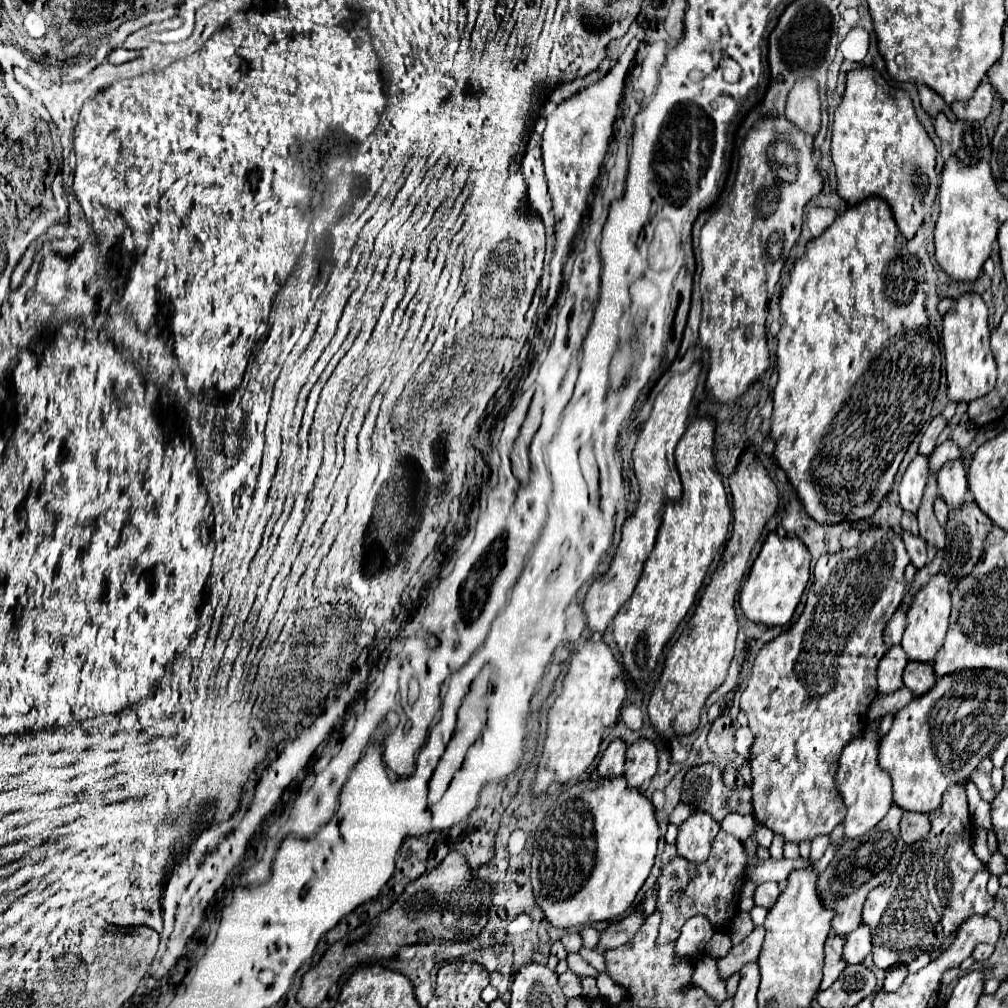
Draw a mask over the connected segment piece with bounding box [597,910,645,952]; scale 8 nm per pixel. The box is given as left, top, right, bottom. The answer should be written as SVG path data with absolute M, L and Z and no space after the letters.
M637 910L629 918L623 918L621 922L611 924L609 928L605 928L601 932L601 938L597 942L597 950L599 952L607 952L607 950L613 950L613 948L629 942L629 938L633 938L633 934L641 928L641 922L645 922L645 920L643 920L641 912Z

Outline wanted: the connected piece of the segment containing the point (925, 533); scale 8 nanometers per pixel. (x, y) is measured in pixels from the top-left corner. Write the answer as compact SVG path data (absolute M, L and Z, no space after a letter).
M931 476L929 482L927 482L927 488L925 488L925 496L923 496L923 504L917 512L917 520L919 520L919 536L935 546L937 550L943 550L945 546L945 530L939 526L939 522L935 520L935 514L933 514L933 500L937 498L937 478Z

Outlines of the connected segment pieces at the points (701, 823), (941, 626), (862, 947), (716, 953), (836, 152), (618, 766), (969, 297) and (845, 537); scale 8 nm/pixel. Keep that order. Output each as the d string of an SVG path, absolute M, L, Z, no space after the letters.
M705 812L691 814L681 826L677 834L677 854L689 858L691 862L703 862L709 856L711 842L719 832L719 824L709 818Z
M935 574L925 588L919 590L919 594L913 600L913 606L907 614L907 628L903 632L901 646L909 660L913 662L933 662L937 652L943 646L947 624L949 624L949 610L951 610L951 594L949 594L949 582L943 574Z
M861 924L857 930L853 930L845 938L843 960L847 964L861 964L867 954L871 954L871 930L869 930L869 926Z
M715 932L713 938L705 946L705 954L711 958L717 958L717 960L727 956L729 950L731 950L731 938L725 932Z
M859 68L847 74L847 90L845 96L835 110L833 122L833 138L831 138L831 158L837 168L837 194L849 204L859 204L869 196L883 198L897 222L899 232L911 240L915 232L921 228L923 218L937 198L939 178L935 172L935 156L937 150L927 136L925 128L915 116L913 102L905 90L895 90L873 68Z
M613 740L607 746L607 750L603 752L603 758L597 766L597 772L601 778L615 778L615 776L623 774L625 750L627 750L627 744L623 740Z
M963 294L943 318L943 348L947 368L947 396L951 402L973 402L995 388L997 366L989 348L987 306L979 294Z
M850 528L846 532L844 532L840 537L840 544L842 548L852 548L857 546L860 541L861 531Z

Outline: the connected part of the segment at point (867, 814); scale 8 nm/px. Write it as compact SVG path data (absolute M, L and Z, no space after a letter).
M867 728L861 738L855 738L849 742L849 746L845 746L845 750L839 758L835 784L847 806L847 816L843 820L843 826L845 826L845 838L849 838L849 840L875 828L883 820L887 810L893 806L891 778L877 764L877 752L879 752L877 730Z

